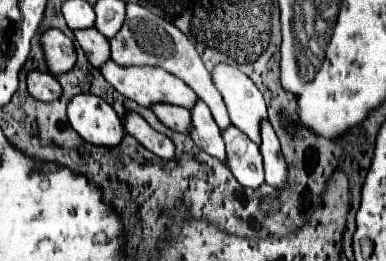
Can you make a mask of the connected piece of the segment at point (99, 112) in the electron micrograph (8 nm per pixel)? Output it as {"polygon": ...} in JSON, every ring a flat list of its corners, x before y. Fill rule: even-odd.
{"polygon":[[75,95,67,105,67,119,81,139,93,145,113,147,123,137,123,125,113,107,95,95]]}

